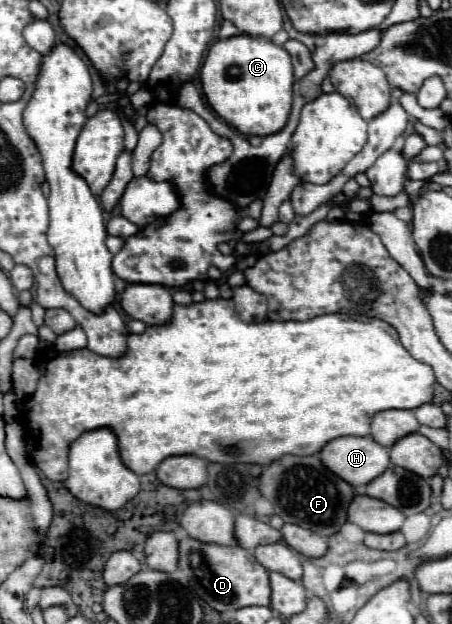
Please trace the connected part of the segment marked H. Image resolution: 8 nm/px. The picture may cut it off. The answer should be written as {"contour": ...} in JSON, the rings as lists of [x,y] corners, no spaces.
{"contour":[[[370,436],[336,438],[322,448],[320,458],[352,486],[364,486],[390,468],[390,450],[376,444]]]}

